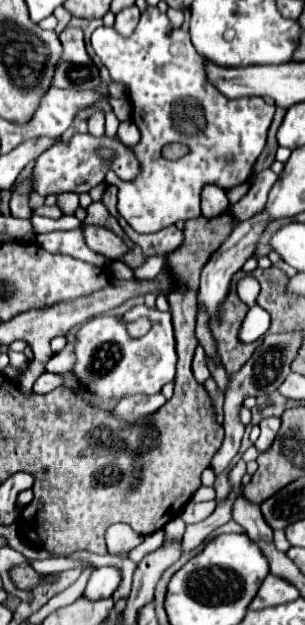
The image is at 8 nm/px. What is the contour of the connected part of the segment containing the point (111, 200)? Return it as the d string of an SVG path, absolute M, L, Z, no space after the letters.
M107 185L101 203L109 209L109 213L111 213L113 217L119 219L119 211L117 211L117 187L115 187L115 185Z

